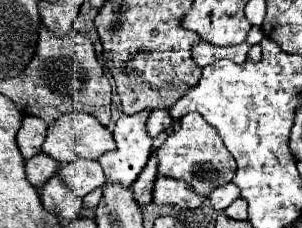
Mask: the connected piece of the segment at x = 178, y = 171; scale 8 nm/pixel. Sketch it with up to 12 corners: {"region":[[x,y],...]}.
{"region":[[199,113],[155,149],[159,175],[209,195],[237,169]]}

